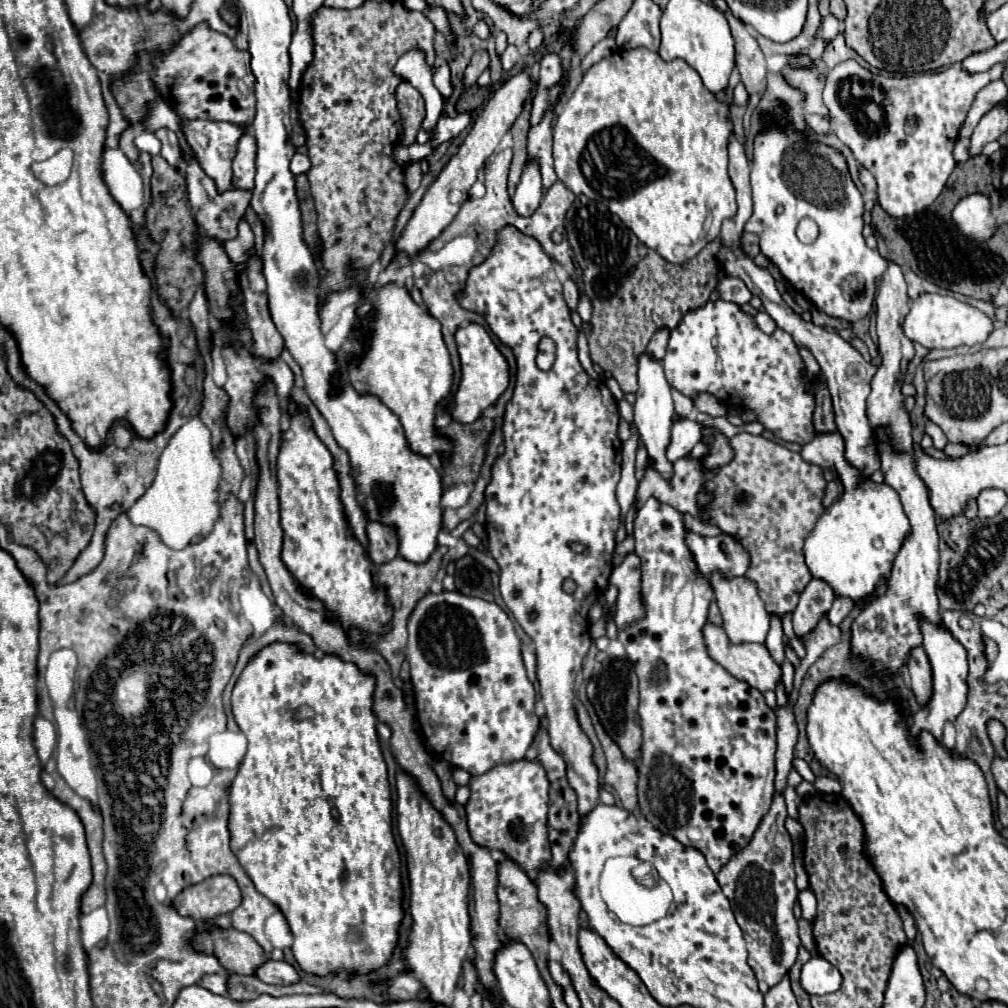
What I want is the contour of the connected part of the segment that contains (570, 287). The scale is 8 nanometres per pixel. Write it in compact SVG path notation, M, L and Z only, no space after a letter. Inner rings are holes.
M566 278L566 282L564 282L564 298L566 298L568 306L574 310L574 308L576 308L576 304L578 304L580 292L578 292L576 282L574 282L574 280L570 280L570 278Z

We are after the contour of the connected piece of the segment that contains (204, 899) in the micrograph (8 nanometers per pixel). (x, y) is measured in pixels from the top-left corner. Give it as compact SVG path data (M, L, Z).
M212 876L200 884L184 888L176 900L170 902L182 916L194 920L208 920L218 914L232 912L238 908L242 896L238 884L232 876Z

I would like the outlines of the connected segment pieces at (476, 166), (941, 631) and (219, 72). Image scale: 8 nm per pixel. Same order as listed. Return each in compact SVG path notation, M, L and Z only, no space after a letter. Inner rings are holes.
M520 72L494 92L494 96L486 102L486 108L480 110L468 136L462 140L458 152L450 158L450 162L444 166L444 170L438 174L438 178L426 190L420 206L414 210L406 230L402 232L402 236L396 244L398 250L404 250L410 256L416 256L420 250L424 250L428 246L430 240L434 240L452 222L452 218L458 214L464 200L468 200L468 192L470 192L472 184L478 180L480 168L498 150L502 136L506 136L510 126L514 124L514 120L522 112L522 106L524 106L524 100L526 100L530 88L532 88L532 82L530 82L528 74Z
M922 624L922 644L932 666L932 694L930 700L914 714L910 730L912 734L918 734L920 730L928 730L936 740L942 740L944 722L954 720L966 706L966 694L968 694L966 650L944 624Z
M196 24L168 52L156 56L154 88L166 96L166 104L184 120L234 122L250 126L254 120L254 74L250 72L250 52L236 50L234 40L214 32L208 24Z

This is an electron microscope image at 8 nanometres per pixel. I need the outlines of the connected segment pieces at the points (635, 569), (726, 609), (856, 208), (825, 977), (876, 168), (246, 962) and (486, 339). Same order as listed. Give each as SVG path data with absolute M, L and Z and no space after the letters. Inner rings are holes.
M628 552L622 564L612 570L610 582L618 586L618 608L614 622L622 630L644 616L640 596L640 558L634 552Z
M714 572L714 576L710 576L710 584L718 602L718 608L722 612L722 620L724 620L724 630L728 634L728 638L734 644L740 642L760 642L764 644L766 634L768 634L768 626L770 626L770 614L764 608L762 598L758 596L758 588L754 588L752 580L746 580L746 576L734 576L734 578L726 578L720 572Z
M764 112L762 116L764 116L764 126L754 136L754 156L750 166L754 212L746 222L744 230L760 236L760 252L820 312L840 320L856 322L872 310L874 294L876 294L876 278L882 276L882 272L886 270L886 260L880 256L878 250L868 248L862 236L862 228L864 228L862 192L852 182L846 158L838 150L826 144L812 142L806 136L790 130L788 124L782 120L780 112ZM780 204L782 204L782 212L778 214L776 206ZM802 218L812 218L820 228L820 234L812 244L802 244L796 236L796 226Z
M812 956L804 966L800 974L802 988L812 996L824 996L830 992L836 992L842 984L840 972L822 956Z
M854 60L840 62L826 78L824 104L832 116L834 134L852 148L856 160L870 170L878 182L878 202L894 218L912 216L928 208L938 194L944 190L948 176L956 162L952 148L958 138L958 130L976 98L976 94L990 82L998 80L1006 64L996 64L990 72L970 74L960 64L952 64L942 72L922 72L895 77L894 75L872 74Z
M216 928L212 932L196 930L190 944L194 944L196 952L216 956L230 974L252 976L254 970L268 960L250 934L238 932L234 928Z
M468 324L466 328L458 328L454 338L456 338L458 354L460 354L462 376L460 376L460 384L452 396L452 406L448 404L448 412L456 422L470 424L470 422L478 420L482 410L490 408L498 400L498 396L506 390L508 362L498 352L498 348L492 344L488 332L480 324Z

